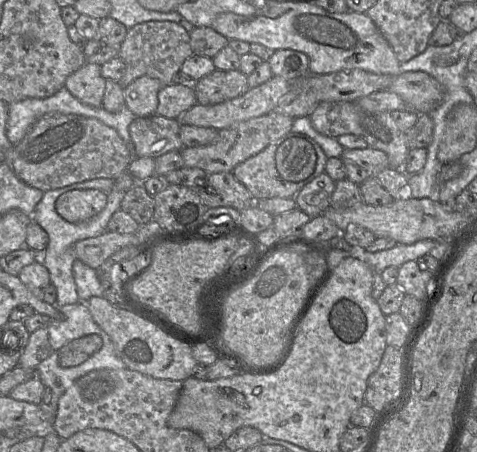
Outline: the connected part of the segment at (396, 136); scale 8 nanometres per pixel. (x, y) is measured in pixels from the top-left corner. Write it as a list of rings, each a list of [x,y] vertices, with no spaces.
[[[319,102],[309,115],[312,126],[319,133],[337,138],[340,135],[352,134],[363,138],[369,147],[386,153],[389,166],[403,169],[409,151],[406,135],[390,115],[390,112],[371,112],[362,108],[358,102]]]

